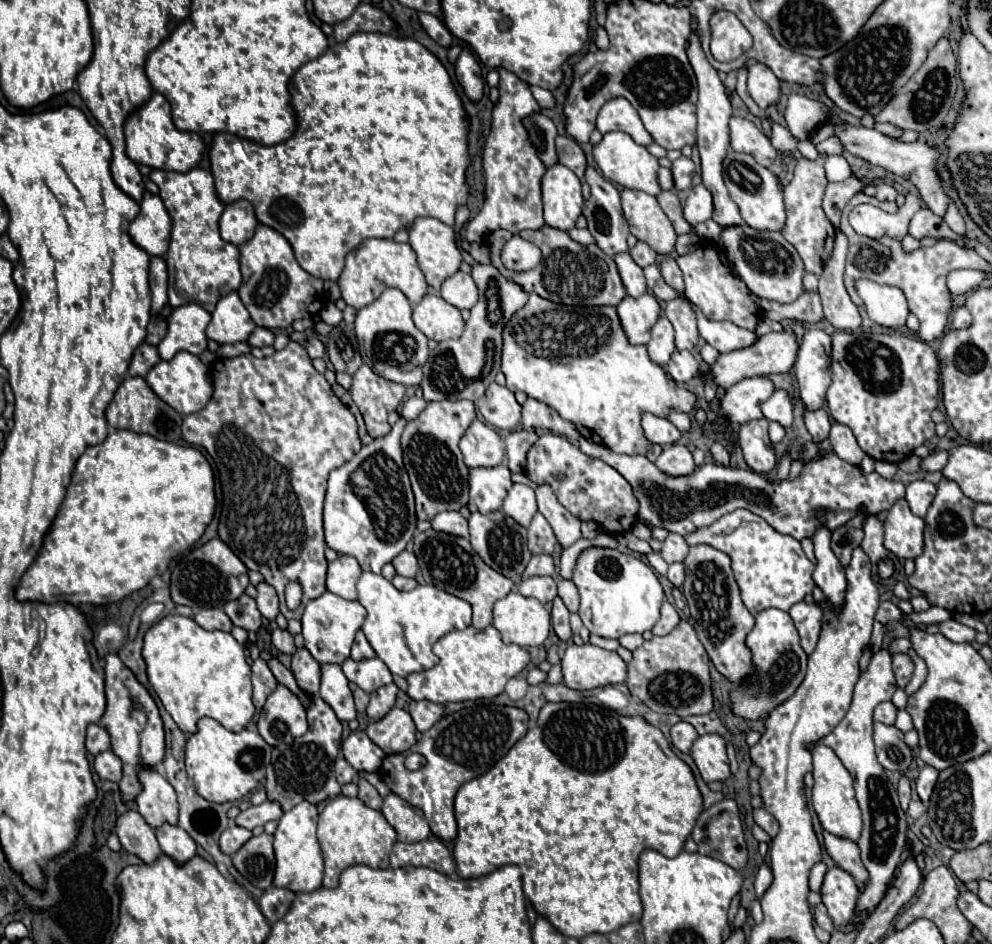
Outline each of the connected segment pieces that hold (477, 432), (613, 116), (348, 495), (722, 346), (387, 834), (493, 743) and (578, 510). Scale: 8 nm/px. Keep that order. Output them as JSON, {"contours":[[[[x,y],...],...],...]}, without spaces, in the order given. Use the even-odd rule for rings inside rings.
{"contours":[[[[474,421],[460,441],[464,463],[472,467],[496,467],[504,463],[506,447],[502,437],[482,421]]],[[[612,99],[608,101],[596,119],[596,129],[604,135],[610,131],[624,131],[628,133],[638,145],[650,145],[652,137],[644,129],[636,109],[626,99]]],[[[400,417],[386,437],[364,445],[348,463],[334,469],[328,479],[324,501],[326,545],[342,555],[358,559],[362,571],[380,573],[400,551],[406,549],[416,533],[414,493],[402,463],[400,433],[408,421]]],[[[692,305],[692,311],[696,313],[698,319],[698,333],[700,337],[710,343],[712,347],[716,347],[720,353],[728,353],[734,349],[742,349],[742,347],[750,347],[758,337],[752,331],[744,331],[742,327],[736,327],[730,321],[710,321],[704,317],[704,313],[700,311],[700,307]]],[[[338,795],[330,799],[320,813],[318,843],[324,853],[324,887],[336,887],[338,875],[350,865],[364,863],[374,869],[386,869],[388,855],[396,843],[396,831],[380,811],[370,809],[358,797]]],[[[490,699],[448,703],[446,713],[432,729],[428,729],[422,739],[412,747],[412,751],[426,757],[426,765],[418,771],[408,771],[404,767],[404,753],[388,755],[382,763],[378,775],[390,787],[392,793],[400,793],[404,801],[424,811],[424,817],[436,837],[442,841],[456,839],[456,819],[454,819],[454,795],[458,787],[474,777],[484,775],[496,761],[500,761],[512,745],[522,739],[528,731],[528,713],[518,707],[496,705]]],[[[546,433],[538,437],[538,441],[530,447],[526,457],[526,475],[536,483],[550,483],[558,501],[572,515],[576,515],[582,521],[596,521],[604,533],[620,535],[628,531],[636,521],[638,501],[632,495],[632,487],[626,483],[626,479],[604,461],[584,455],[562,435]],[[558,473],[564,473],[566,479],[556,481],[554,477]]]]}

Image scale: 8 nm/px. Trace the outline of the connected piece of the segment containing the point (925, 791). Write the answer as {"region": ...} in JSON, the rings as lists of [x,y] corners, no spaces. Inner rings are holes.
{"region":[[[922,767],[920,769],[920,777],[916,779],[916,793],[920,797],[920,801],[926,805],[930,795],[932,795],[932,789],[936,785],[936,779],[938,779],[938,771],[934,767]]]}

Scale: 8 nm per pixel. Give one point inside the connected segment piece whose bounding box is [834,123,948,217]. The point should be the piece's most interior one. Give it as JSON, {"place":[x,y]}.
{"place":[914,161]}

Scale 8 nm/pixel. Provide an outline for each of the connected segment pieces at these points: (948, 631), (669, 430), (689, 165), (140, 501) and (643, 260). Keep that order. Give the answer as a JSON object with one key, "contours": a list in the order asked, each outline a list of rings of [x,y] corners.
{"contours":[[[[948,619],[948,621],[940,623],[940,625],[938,625],[938,629],[940,629],[940,633],[942,633],[946,639],[956,641],[956,643],[962,643],[962,641],[970,643],[970,641],[974,641],[974,635],[976,635],[976,631],[974,631],[974,629],[970,629],[970,627],[966,627],[966,625],[962,625],[962,623],[954,621],[954,619]]],[[[650,413],[642,415],[642,431],[644,431],[646,439],[656,445],[676,443],[680,439],[680,431],[668,419],[658,417],[658,415],[650,415]]],[[[680,157],[672,163],[672,177],[674,177],[674,189],[684,191],[692,185],[692,175],[694,175],[694,163],[692,159]]],[[[110,431],[108,437],[100,443],[100,445],[90,445],[86,447],[86,451],[80,455],[80,459],[76,461],[76,467],[72,471],[72,481],[66,489],[66,497],[58,509],[58,515],[54,517],[42,547],[34,559],[34,563],[26,569],[26,573],[22,575],[20,583],[16,585],[14,593],[18,601],[40,601],[40,603],[72,603],[72,605],[80,605],[80,603],[92,603],[92,605],[110,605],[116,603],[124,597],[128,597],[130,593],[142,589],[148,585],[150,577],[154,575],[162,575],[168,569],[168,563],[182,551],[190,549],[204,533],[206,525],[210,523],[212,515],[214,515],[214,507],[216,507],[216,497],[214,497],[214,475],[212,475],[212,467],[210,463],[204,459],[204,455],[188,445],[176,445],[176,443],[168,443],[168,441],[158,441],[150,435],[142,435],[142,433],[134,433],[134,431]]],[[[638,241],[638,243],[630,249],[630,255],[632,255],[632,259],[634,259],[640,267],[648,267],[648,265],[656,263],[656,259],[658,259],[658,253],[656,253],[650,245],[646,245],[646,243],[642,243],[642,241]]]]}

